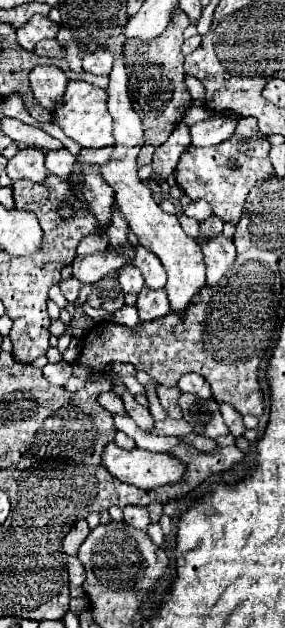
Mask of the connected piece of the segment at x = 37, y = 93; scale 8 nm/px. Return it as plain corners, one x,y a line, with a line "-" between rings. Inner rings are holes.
36,66
34,70
30,70
28,80
34,98
48,110
54,108
54,102
60,102
64,88
68,84
64,70
58,66

